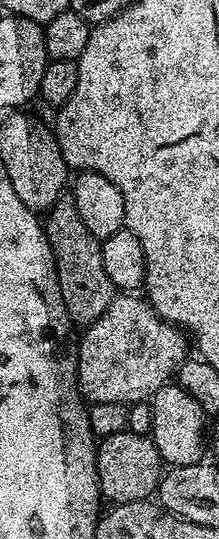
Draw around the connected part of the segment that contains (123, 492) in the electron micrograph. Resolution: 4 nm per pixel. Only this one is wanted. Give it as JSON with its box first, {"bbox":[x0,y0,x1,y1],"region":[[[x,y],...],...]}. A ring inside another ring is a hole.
{"bbox":[95,430,165,505],"region":[[[124,430],[112,436],[104,436],[98,441],[95,469],[102,499],[111,500],[107,502],[117,505],[154,497],[165,465],[150,436],[138,436]]]}

